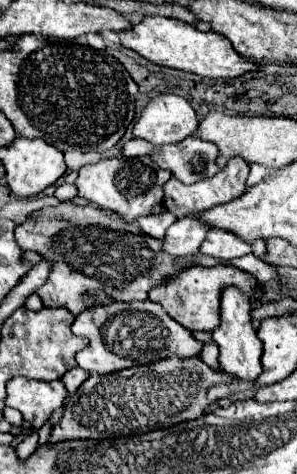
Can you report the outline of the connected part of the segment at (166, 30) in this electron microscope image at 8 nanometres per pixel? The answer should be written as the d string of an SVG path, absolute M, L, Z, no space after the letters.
M143 17L139 23L135 23L131 29L117 31L119 41L123 47L139 53L151 63L173 67L181 71L189 71L201 77L239 77L247 71L255 71L257 65L239 53L225 41L225 37L211 33L211 31L199 31L195 25L183 23L179 19L167 19L167 17Z

